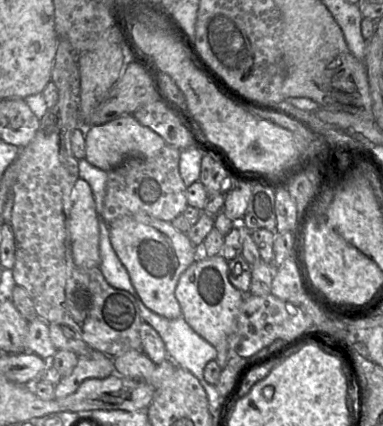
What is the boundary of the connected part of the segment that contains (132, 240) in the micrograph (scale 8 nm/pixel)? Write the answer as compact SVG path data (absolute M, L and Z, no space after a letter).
M134 213L118 217L111 222L109 237L145 306L167 319L181 317L175 288L181 274L197 259L197 248L188 236L175 229L171 222L156 219L146 213Z

